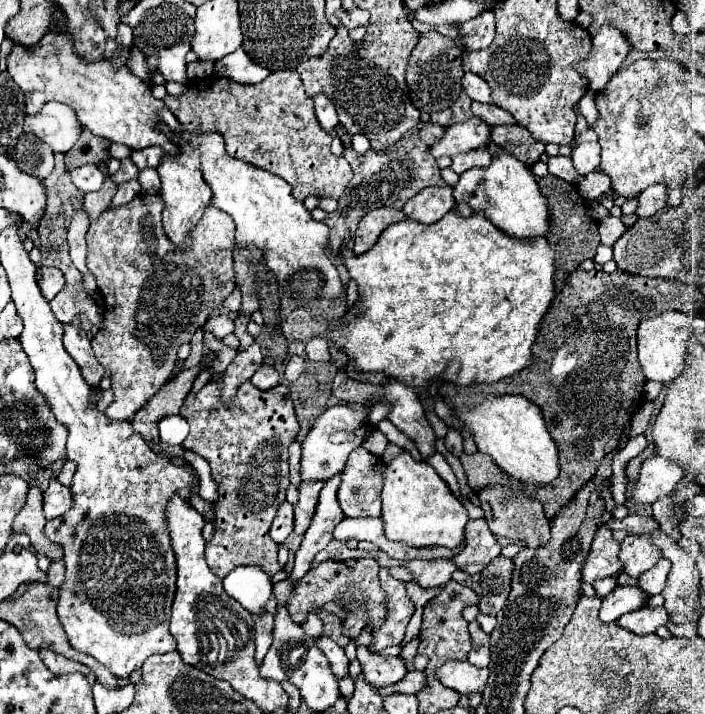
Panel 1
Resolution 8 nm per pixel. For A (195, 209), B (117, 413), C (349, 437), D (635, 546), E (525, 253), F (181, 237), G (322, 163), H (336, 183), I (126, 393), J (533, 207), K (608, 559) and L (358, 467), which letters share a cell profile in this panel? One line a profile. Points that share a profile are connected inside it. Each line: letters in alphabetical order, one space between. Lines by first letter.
A F
B I
C
D
E
G H
J
K
L

